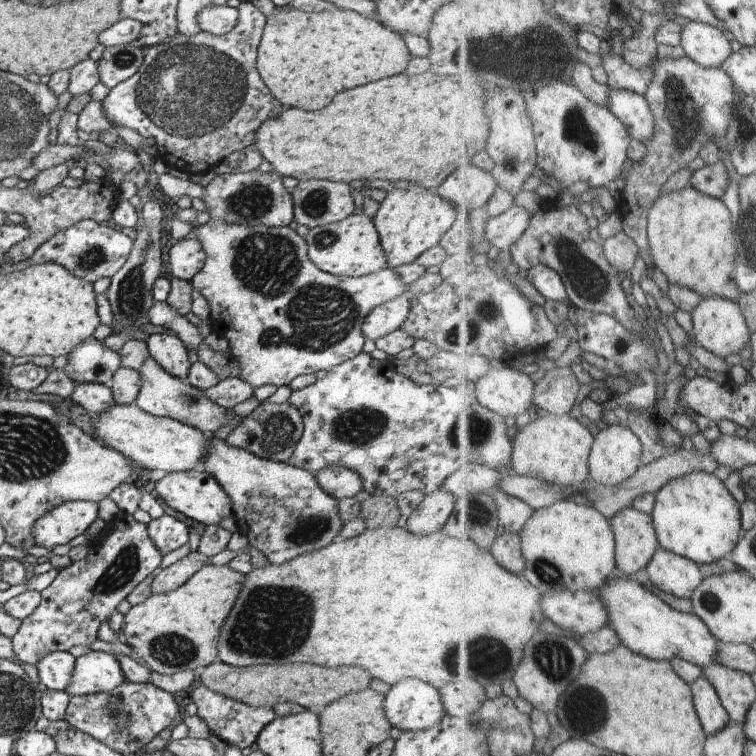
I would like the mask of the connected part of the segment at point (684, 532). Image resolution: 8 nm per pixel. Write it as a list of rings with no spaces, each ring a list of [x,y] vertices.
[[[692,472],[672,482],[658,493],[654,519],[663,549],[700,563],[714,563],[729,557],[742,541],[746,530],[743,504],[716,474]]]

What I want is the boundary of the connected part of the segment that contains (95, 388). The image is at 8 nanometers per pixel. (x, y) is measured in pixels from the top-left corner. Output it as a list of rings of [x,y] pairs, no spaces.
[[[94,382],[76,384],[70,400],[92,416],[100,415],[116,404],[109,384]]]

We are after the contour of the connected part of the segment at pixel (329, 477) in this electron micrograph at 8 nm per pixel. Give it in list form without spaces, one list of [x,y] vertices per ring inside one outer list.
[[[326,466],[314,474],[321,490],[337,501],[344,498],[356,497],[364,489],[361,477],[344,466]]]

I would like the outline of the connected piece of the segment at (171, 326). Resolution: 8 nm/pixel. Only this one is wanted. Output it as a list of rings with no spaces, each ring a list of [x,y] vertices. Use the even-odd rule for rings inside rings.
[[[156,301],[147,311],[147,316],[151,324],[171,330],[172,333],[187,342],[186,349],[188,350],[188,359],[191,364],[199,361],[197,349],[203,343],[203,339],[197,326],[190,324],[184,315],[179,315],[167,301]]]

